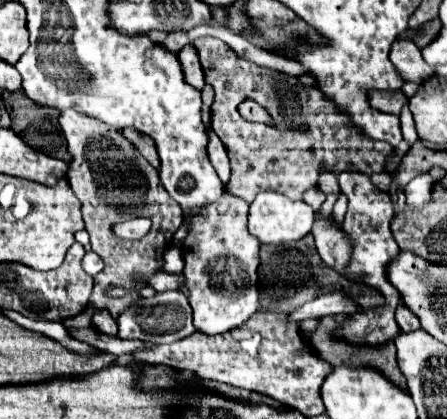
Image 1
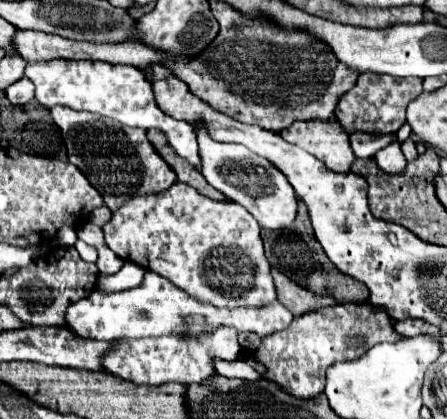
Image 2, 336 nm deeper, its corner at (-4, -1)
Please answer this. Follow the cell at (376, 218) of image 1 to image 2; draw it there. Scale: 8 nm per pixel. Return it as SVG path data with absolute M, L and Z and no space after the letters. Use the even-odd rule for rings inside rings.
M364 73L356 85L340 99L336 107L336 119L348 135L362 131L382 135L386 131L398 131L406 123L406 105L422 93L422 79L394 79L390 75Z

